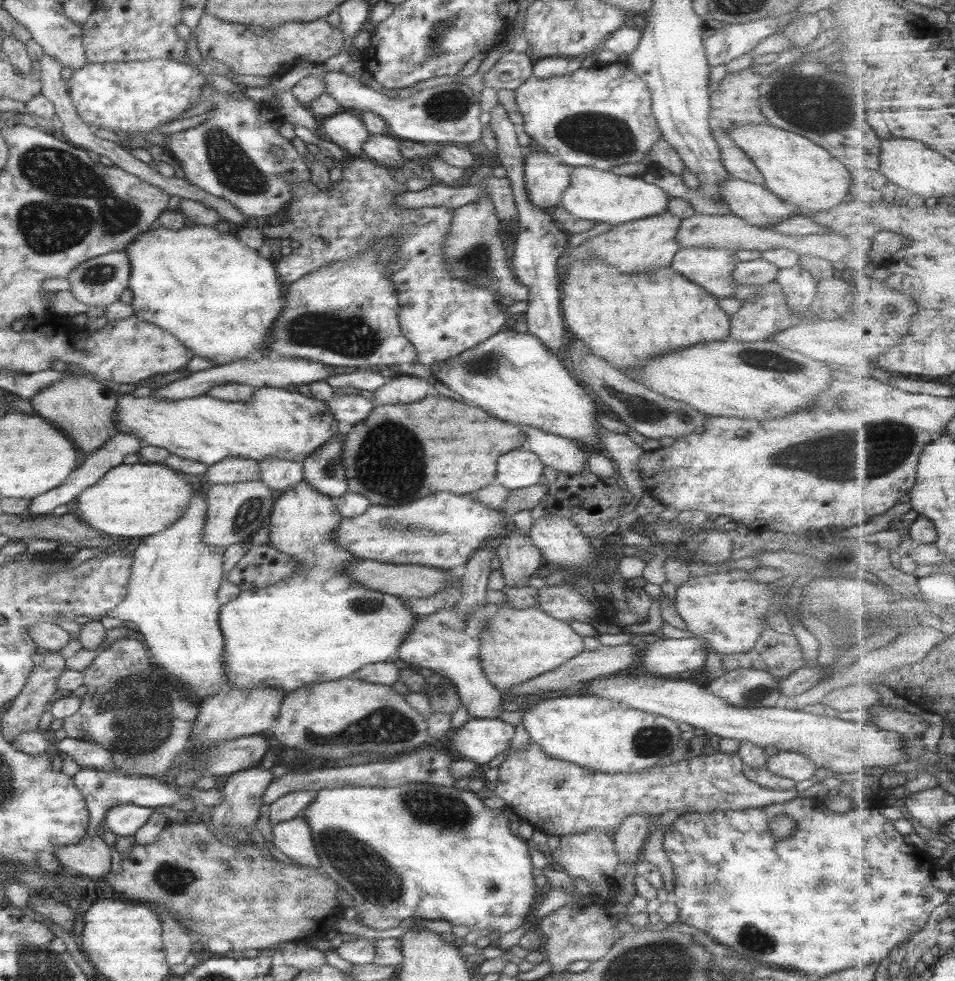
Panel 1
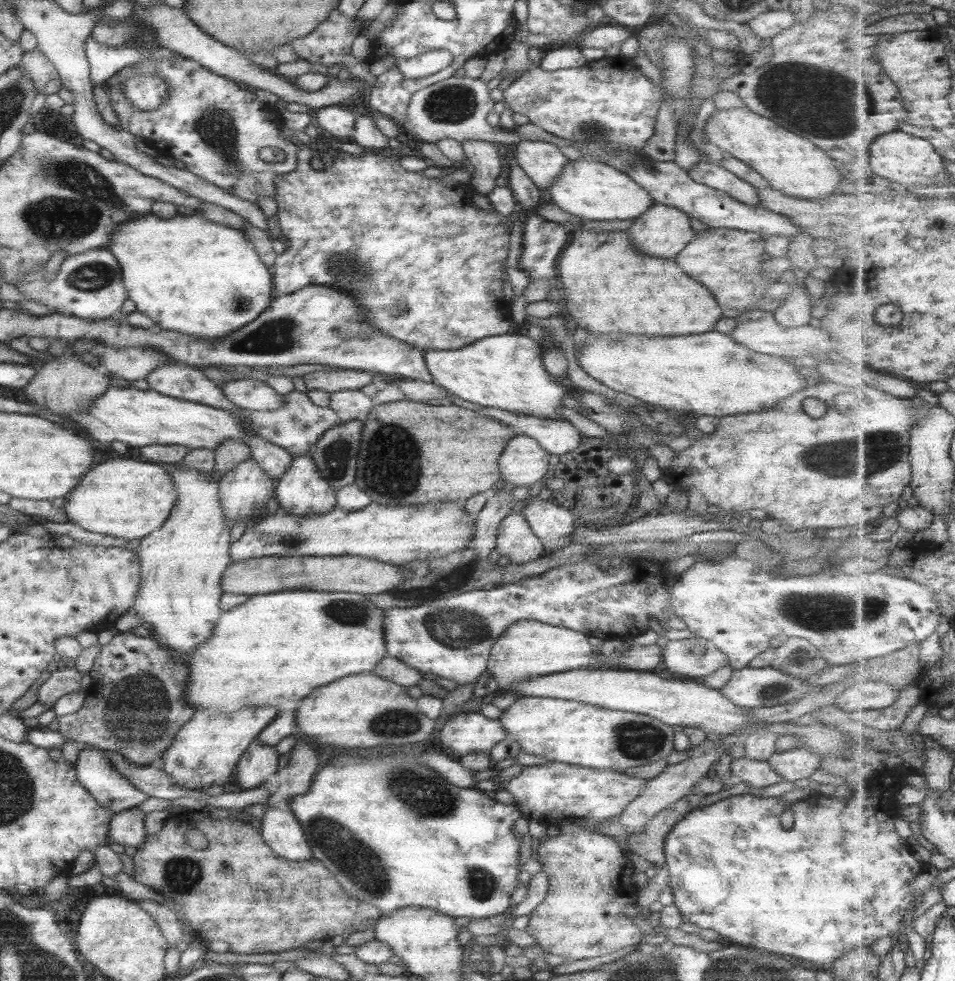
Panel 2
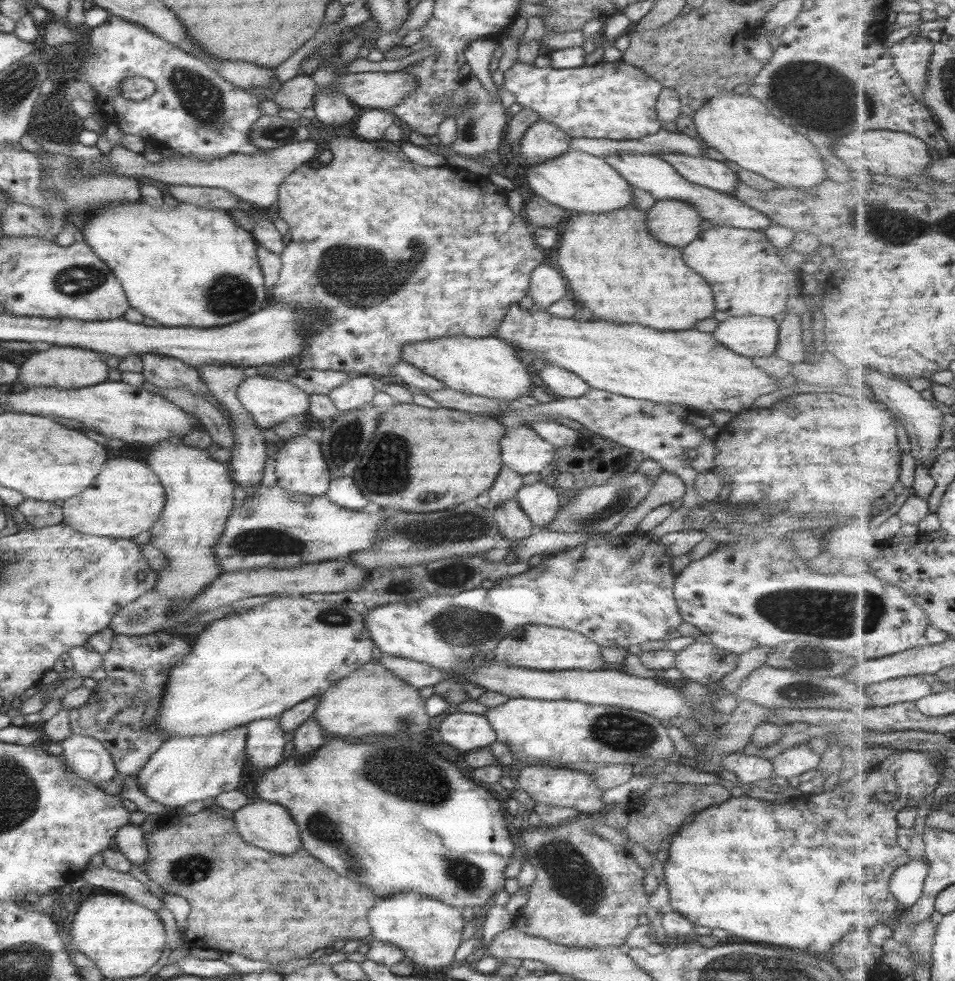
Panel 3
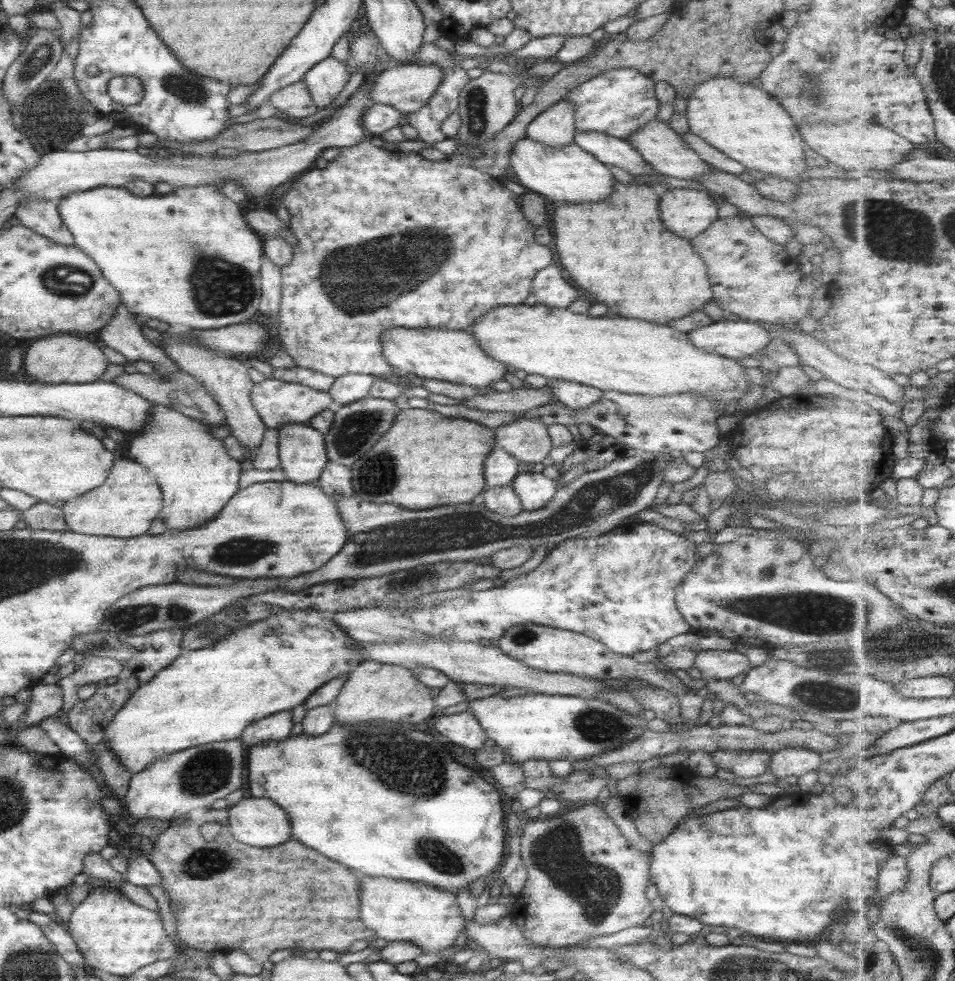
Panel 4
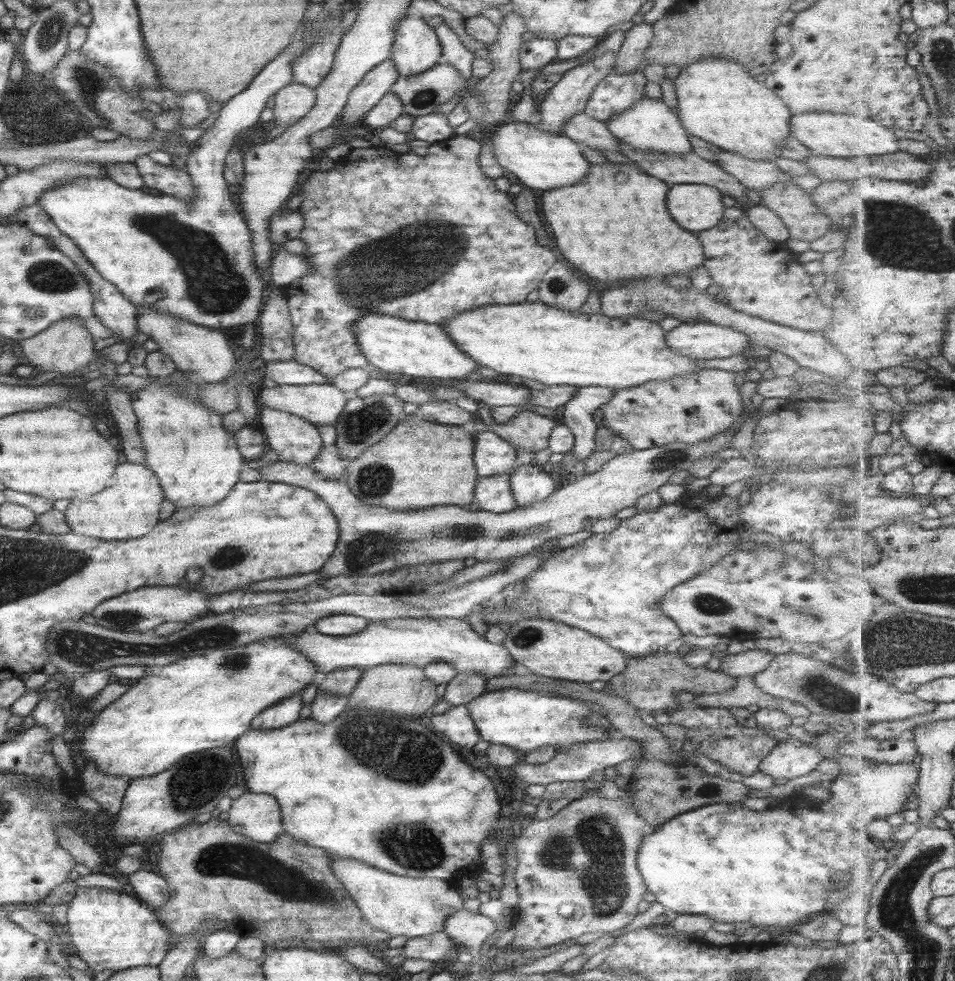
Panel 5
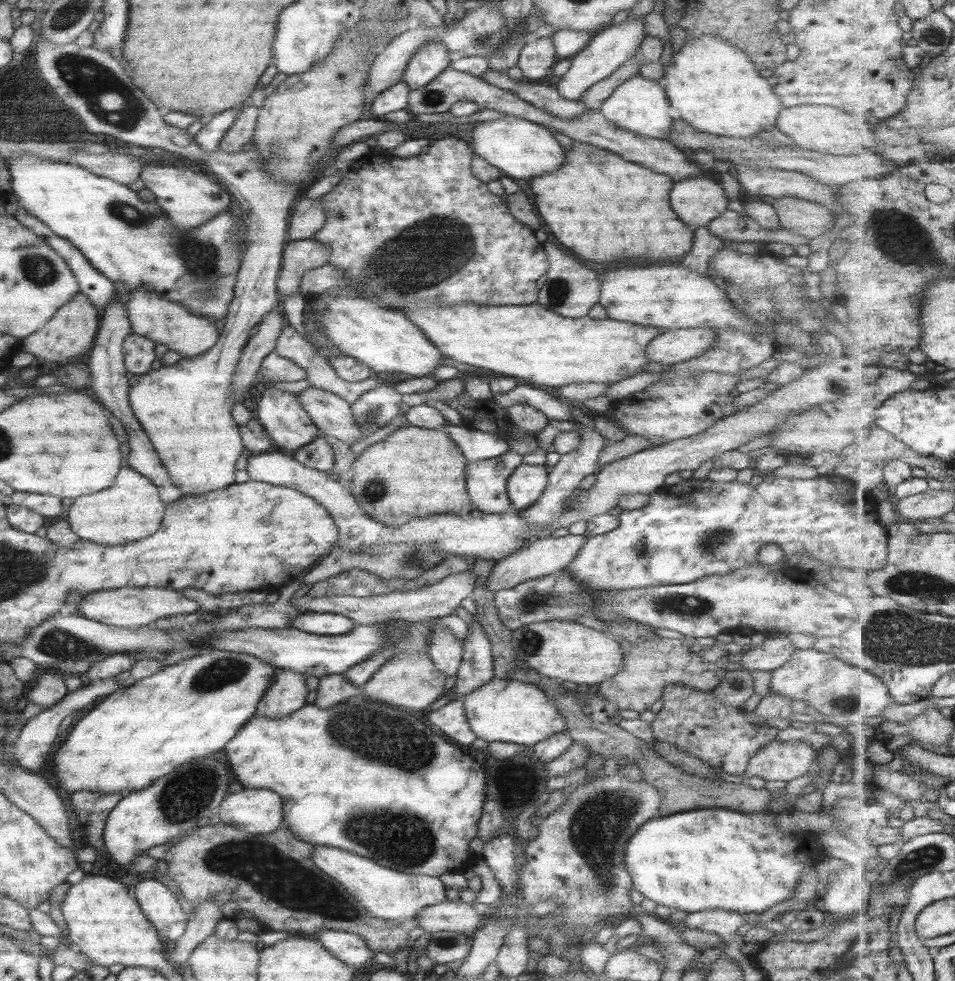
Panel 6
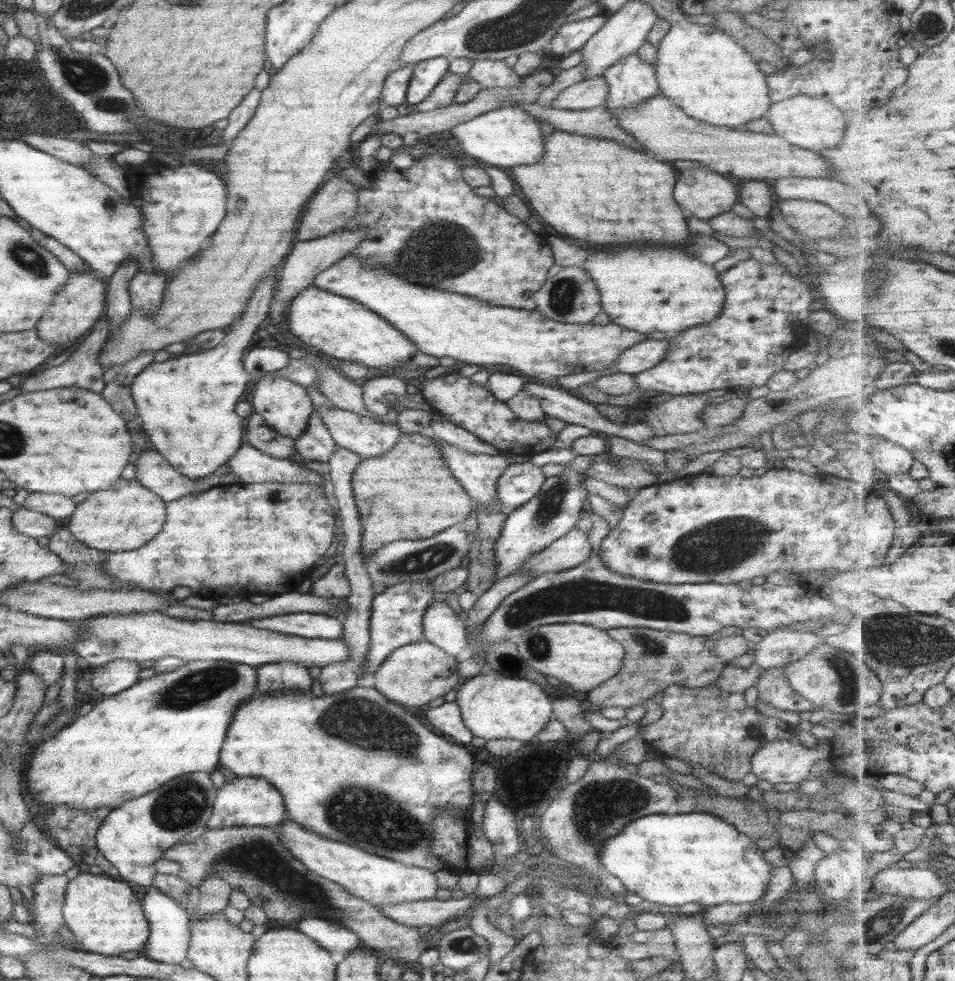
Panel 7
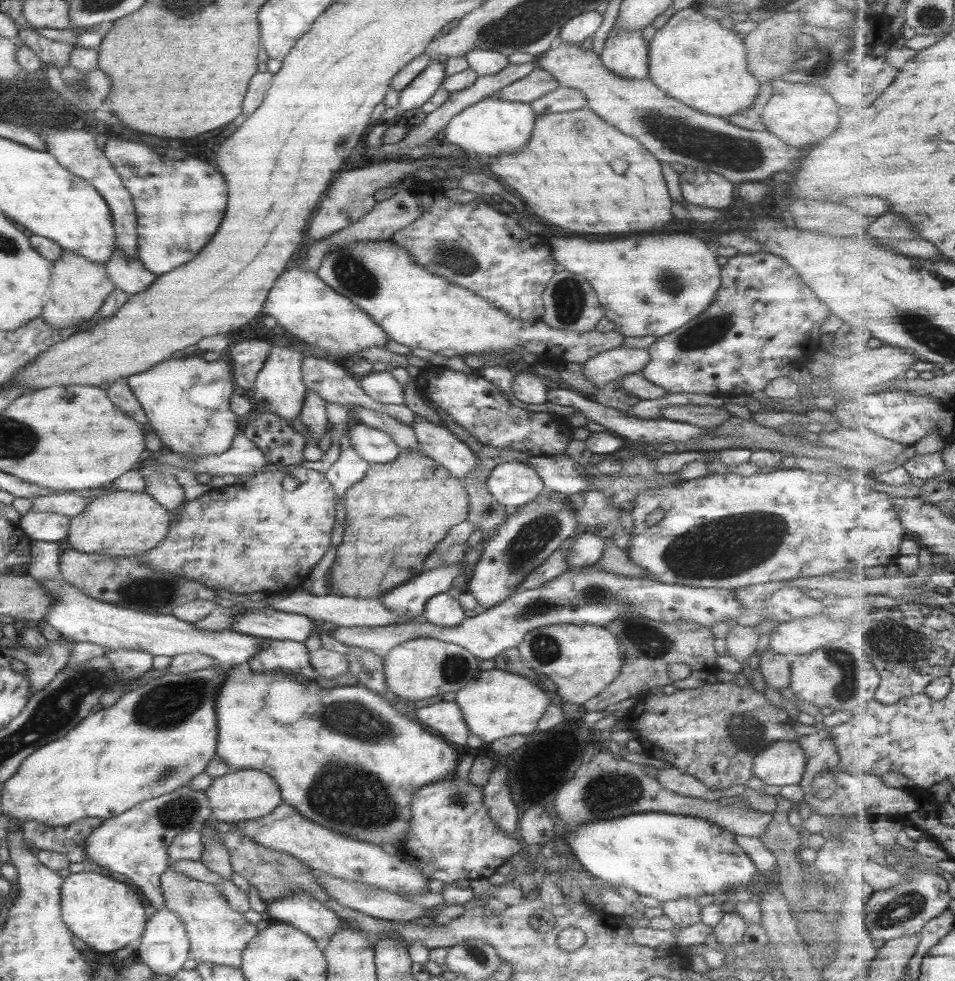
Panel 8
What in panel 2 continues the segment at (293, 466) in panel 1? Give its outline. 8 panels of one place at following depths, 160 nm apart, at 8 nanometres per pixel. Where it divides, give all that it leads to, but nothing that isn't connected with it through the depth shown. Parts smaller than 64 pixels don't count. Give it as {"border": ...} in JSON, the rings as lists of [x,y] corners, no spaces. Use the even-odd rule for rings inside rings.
{"border":[[[248,432],[243,437],[243,442],[249,448],[251,459],[257,463],[257,467],[267,477],[277,480],[283,475],[285,469],[289,469],[291,456],[279,446],[263,441],[263,439],[257,437],[256,434],[252,434],[252,432]]]}

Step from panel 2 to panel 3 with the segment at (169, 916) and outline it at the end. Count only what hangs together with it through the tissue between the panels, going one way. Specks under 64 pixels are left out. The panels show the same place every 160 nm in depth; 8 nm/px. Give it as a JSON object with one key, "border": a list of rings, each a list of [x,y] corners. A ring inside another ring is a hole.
{"border":[[[87,865],[85,871],[82,871],[80,880],[89,888],[102,888],[121,894],[125,899],[144,906],[147,910],[155,912],[163,908],[162,900],[149,893],[148,888],[128,872],[119,872],[105,865],[96,868]]]}

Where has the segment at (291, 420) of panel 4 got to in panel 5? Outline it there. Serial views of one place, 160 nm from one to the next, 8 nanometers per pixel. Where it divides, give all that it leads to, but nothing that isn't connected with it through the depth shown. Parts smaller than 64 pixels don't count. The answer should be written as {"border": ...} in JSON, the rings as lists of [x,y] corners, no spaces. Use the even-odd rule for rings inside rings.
{"border":[[[328,382],[264,387],[259,400],[267,408],[292,414],[315,426],[325,426],[335,422],[346,398],[341,390]]]}

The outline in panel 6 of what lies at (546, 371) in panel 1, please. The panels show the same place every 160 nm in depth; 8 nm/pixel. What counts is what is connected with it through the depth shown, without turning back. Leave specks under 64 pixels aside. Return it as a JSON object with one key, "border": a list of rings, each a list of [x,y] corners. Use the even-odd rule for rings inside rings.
{"border":[[[326,296],[312,300],[310,311],[325,336],[345,356],[350,356],[375,372],[398,372],[413,378],[430,376],[445,356],[399,311],[384,309],[373,300],[359,296]]]}

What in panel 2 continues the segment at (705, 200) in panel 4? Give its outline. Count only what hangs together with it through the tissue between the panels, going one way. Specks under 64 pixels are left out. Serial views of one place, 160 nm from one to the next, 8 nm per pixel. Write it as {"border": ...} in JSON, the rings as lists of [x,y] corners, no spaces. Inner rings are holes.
{"border":[[[654,203],[645,212],[635,217],[625,231],[631,247],[636,252],[651,258],[671,258],[681,251],[693,238],[690,218],[684,212],[661,203]]]}

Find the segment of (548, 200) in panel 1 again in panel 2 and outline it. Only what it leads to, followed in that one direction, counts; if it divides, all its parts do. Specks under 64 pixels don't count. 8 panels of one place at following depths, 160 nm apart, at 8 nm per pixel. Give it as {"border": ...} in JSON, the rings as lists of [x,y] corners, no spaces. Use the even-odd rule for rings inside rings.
{"border":[[[521,141],[514,147],[516,163],[539,190],[549,188],[569,161],[557,146],[548,142]]]}

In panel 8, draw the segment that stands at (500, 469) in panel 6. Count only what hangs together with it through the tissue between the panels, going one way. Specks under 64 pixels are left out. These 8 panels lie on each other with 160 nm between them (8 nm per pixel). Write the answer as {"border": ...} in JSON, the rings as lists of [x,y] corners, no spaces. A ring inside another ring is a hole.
{"border":[[[416,416],[410,427],[417,451],[441,466],[451,477],[461,480],[477,467],[479,458],[446,428],[435,426],[422,416]]]}

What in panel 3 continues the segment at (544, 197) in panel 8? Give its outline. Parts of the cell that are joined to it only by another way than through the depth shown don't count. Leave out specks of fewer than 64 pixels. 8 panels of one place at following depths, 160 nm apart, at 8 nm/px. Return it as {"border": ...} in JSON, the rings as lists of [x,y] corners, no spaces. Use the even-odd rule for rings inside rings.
{"border":[[[632,204],[621,208],[619,210],[612,210],[607,214],[576,214],[569,218],[569,222],[565,222],[565,228],[561,234],[561,240],[559,240],[559,246],[557,246],[557,256],[555,256],[555,264],[561,276],[565,279],[567,290],[577,302],[578,306],[591,312],[592,320],[603,320],[603,322],[611,322],[613,324],[639,324],[639,326],[645,326],[645,328],[651,328],[651,330],[659,331],[679,331],[693,329],[694,326],[701,320],[705,320],[712,316],[714,307],[714,300],[712,297],[711,289],[709,285],[698,275],[695,274],[682,259],[681,250],[673,247],[665,246],[657,242],[647,232],[645,226],[645,215],[643,211],[635,209]]]}

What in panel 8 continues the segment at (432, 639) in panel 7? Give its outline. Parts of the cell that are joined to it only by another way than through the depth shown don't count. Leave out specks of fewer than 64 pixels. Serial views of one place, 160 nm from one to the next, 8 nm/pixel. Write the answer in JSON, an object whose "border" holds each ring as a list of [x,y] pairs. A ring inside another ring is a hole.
{"border":[[[440,593],[427,600],[422,615],[427,623],[449,628],[459,624],[465,618],[463,611],[455,598]]]}

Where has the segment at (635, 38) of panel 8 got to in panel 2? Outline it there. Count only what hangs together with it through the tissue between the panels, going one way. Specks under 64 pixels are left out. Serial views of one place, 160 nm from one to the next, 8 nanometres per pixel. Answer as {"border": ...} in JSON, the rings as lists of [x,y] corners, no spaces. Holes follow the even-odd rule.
{"border":[[[698,162],[687,174],[693,182],[730,196],[745,206],[759,206],[756,188],[715,162]]]}

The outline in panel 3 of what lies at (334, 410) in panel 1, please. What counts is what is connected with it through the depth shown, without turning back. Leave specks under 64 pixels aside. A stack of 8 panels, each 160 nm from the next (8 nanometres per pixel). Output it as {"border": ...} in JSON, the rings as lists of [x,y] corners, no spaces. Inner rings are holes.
{"border":[[[357,375],[351,376],[343,384],[332,388],[326,395],[334,404],[336,416],[367,406],[376,391],[371,384],[371,377]]]}

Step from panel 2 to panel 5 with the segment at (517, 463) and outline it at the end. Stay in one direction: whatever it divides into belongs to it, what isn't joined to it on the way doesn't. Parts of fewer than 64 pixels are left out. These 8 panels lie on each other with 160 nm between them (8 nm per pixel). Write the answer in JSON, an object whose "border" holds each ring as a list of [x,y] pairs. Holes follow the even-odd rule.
{"border":[[[524,410],[514,414],[507,422],[491,422],[487,429],[509,443],[515,451],[536,453],[547,447],[555,422],[533,411]]]}

